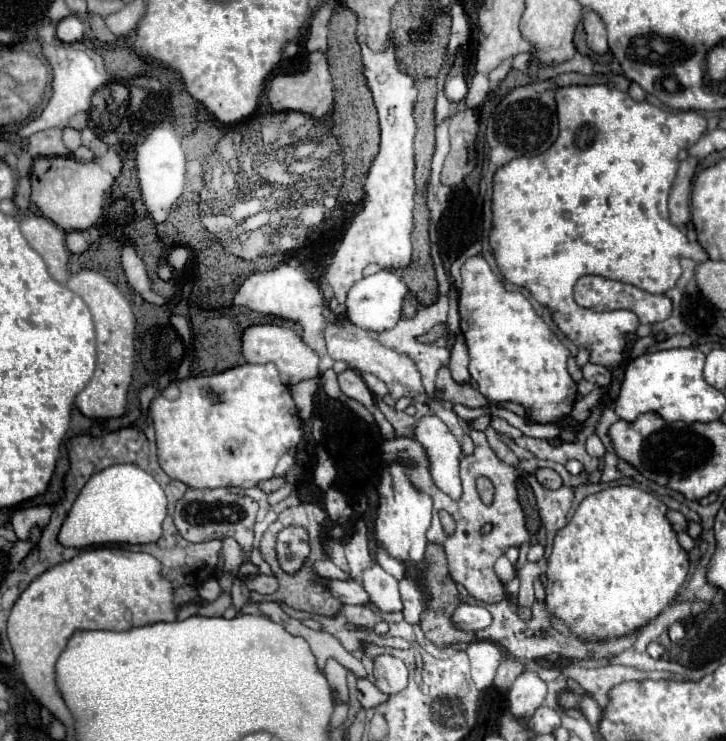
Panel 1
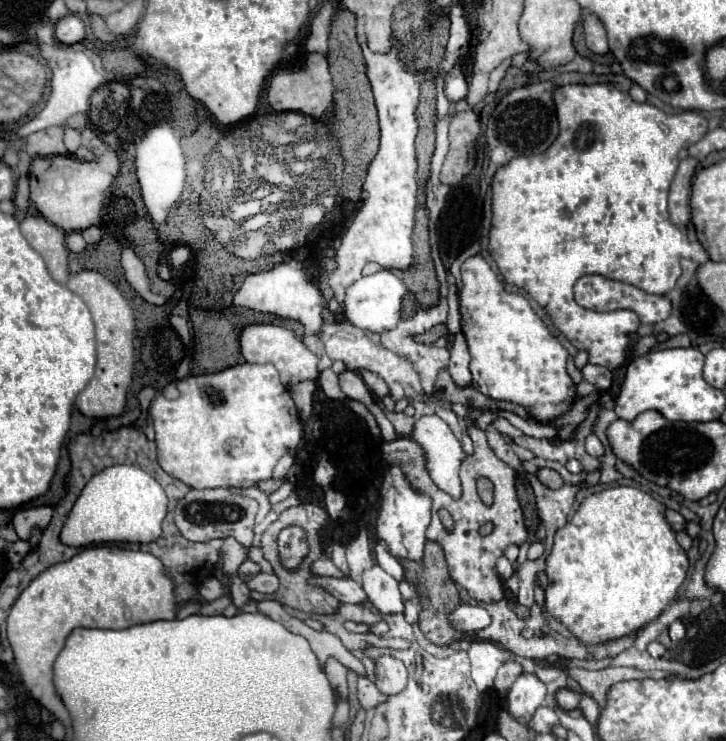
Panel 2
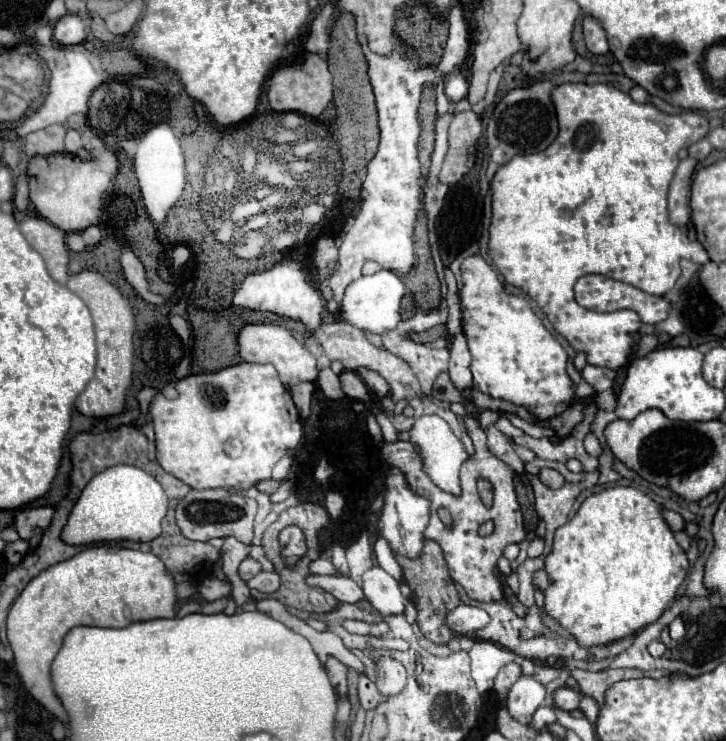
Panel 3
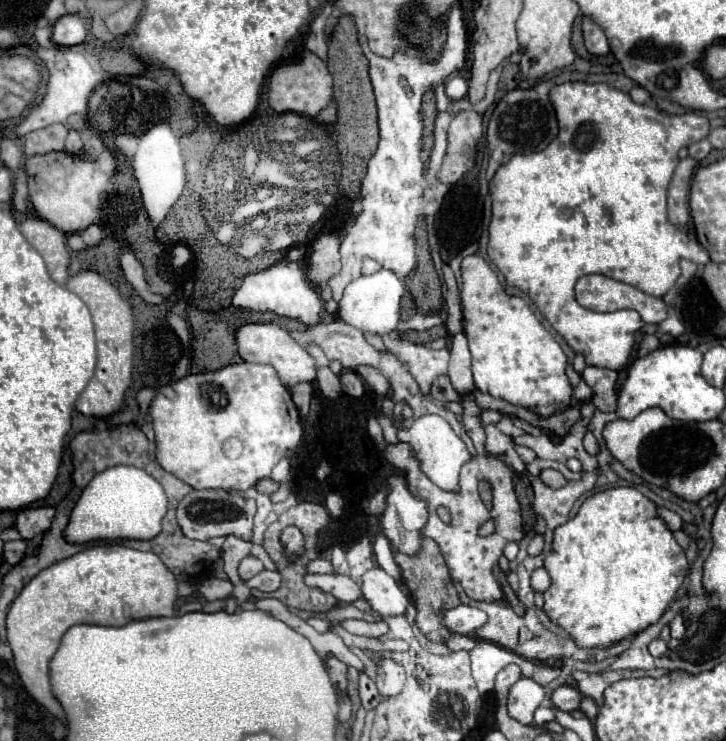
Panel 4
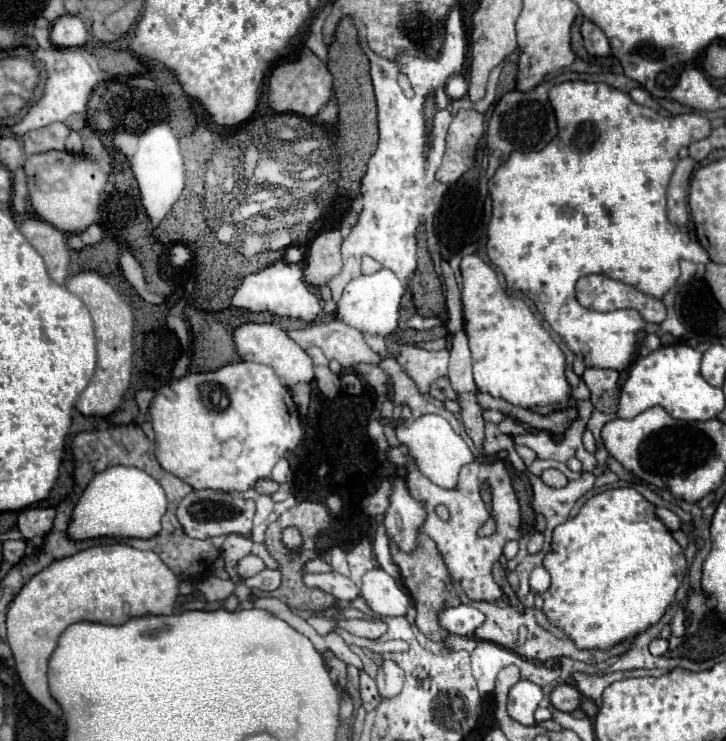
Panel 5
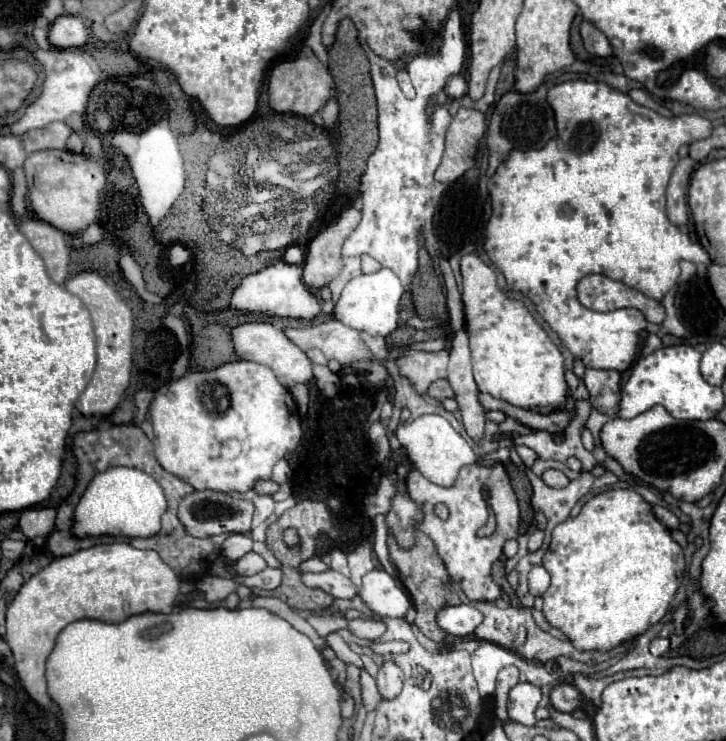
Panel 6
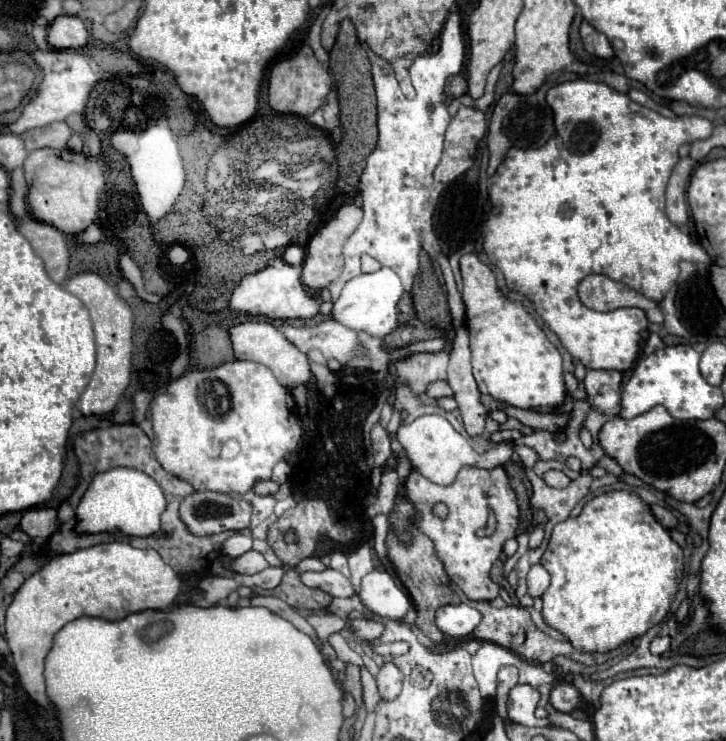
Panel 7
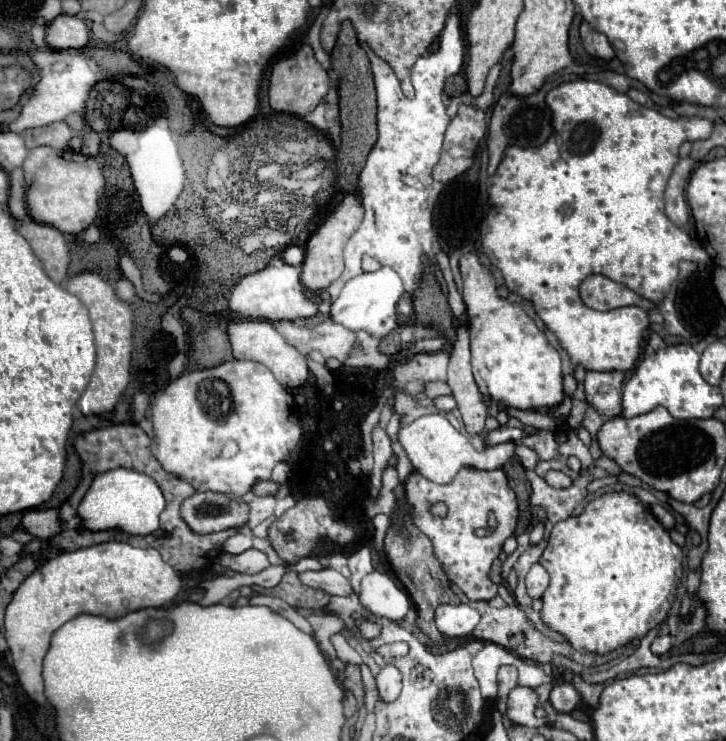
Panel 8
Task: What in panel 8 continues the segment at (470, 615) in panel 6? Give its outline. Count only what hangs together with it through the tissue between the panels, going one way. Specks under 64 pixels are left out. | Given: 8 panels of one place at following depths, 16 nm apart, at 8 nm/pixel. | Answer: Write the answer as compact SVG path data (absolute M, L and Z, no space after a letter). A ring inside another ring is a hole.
M442 604L436 608L434 622L442 636L460 638L474 630L474 626L480 622L480 614L468 604Z

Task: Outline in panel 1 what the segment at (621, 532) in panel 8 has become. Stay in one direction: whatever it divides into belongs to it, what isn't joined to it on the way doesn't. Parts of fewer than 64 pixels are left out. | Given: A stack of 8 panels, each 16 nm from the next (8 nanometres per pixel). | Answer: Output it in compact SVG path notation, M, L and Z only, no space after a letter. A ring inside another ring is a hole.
M610 486L584 498L572 520L554 536L554 548L546 570L548 612L560 618L584 642L620 638L654 620L676 598L688 574L688 556L676 540L666 510L666 504L634 486Z

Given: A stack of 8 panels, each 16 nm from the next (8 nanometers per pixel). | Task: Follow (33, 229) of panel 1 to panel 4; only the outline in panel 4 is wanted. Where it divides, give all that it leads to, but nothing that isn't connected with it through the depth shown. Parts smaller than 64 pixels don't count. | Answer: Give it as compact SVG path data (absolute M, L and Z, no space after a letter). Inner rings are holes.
M38 216L24 218L20 222L20 232L36 248L36 252L44 258L52 280L58 284L66 284L68 264L70 264L66 234L54 228L52 224L48 224L46 220L40 220Z

